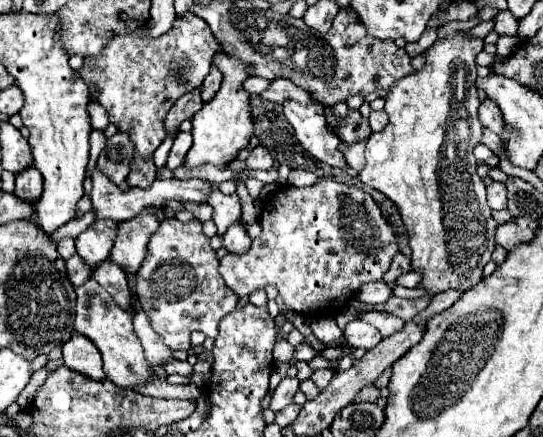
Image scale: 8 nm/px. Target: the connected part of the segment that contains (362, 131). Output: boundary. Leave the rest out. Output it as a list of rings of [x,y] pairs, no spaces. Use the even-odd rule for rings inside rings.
[[[349,109],[347,117],[341,119],[337,125],[327,123],[327,129],[333,131],[341,141],[347,141],[347,143],[359,141],[359,137],[369,137],[371,133],[369,121],[357,109]]]

